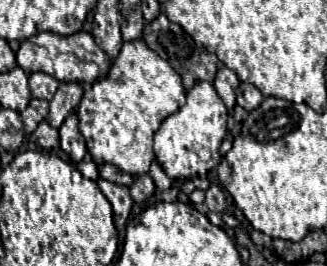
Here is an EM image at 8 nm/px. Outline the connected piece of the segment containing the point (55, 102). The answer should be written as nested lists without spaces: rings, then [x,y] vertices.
[[[75,81],[61,83],[57,93],[51,99],[51,111],[49,111],[47,121],[59,129],[61,123],[65,121],[65,117],[69,113],[73,113],[73,109],[79,105],[81,95],[83,95],[83,87],[79,83],[75,83]]]

